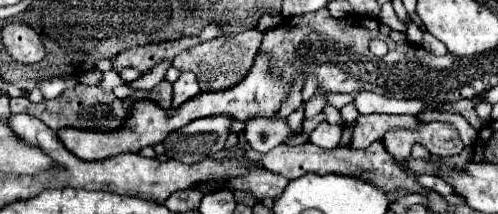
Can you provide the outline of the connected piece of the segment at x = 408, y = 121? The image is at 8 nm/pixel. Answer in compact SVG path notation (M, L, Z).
M360 115L352 123L352 143L354 149L366 149L370 143L374 143L378 137L382 137L384 131L392 127L412 127L418 125L418 119L414 115Z

